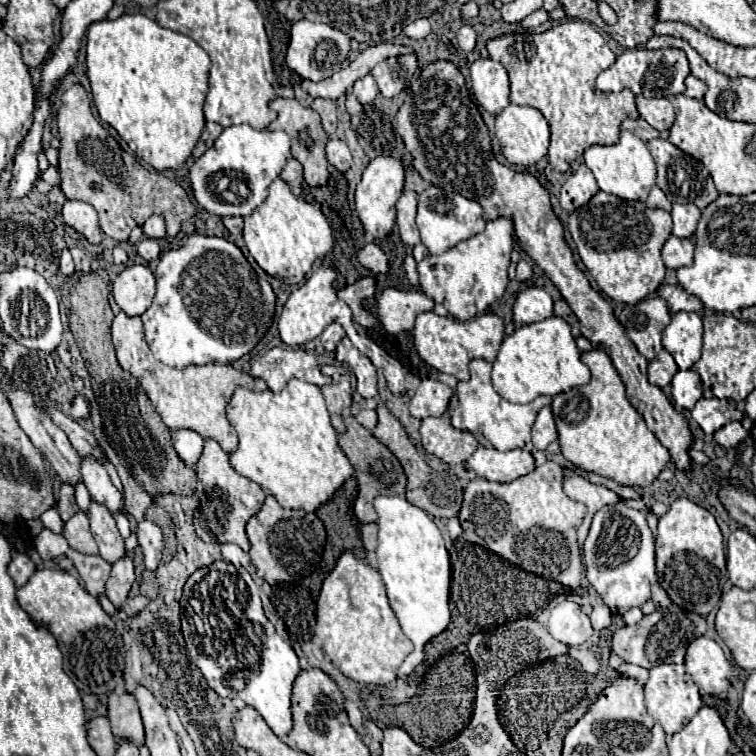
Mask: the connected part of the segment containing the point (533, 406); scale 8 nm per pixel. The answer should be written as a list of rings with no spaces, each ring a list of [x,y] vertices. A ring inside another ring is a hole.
[[[472,359],[470,361],[470,381],[458,383],[456,393],[460,399],[462,425],[470,433],[482,433],[498,451],[510,451],[516,447],[524,447],[530,441],[530,429],[534,425],[538,412],[542,407],[550,405],[552,398],[538,396],[526,404],[508,403],[494,391],[490,383],[490,369],[492,369],[492,363],[488,363],[486,359]]]

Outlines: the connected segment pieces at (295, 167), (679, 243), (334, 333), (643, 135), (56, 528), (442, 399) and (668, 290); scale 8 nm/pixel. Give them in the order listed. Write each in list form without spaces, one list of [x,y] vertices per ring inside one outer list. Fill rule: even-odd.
[[[288,159],[282,175],[280,175],[292,189],[292,193],[296,197],[302,195],[302,183],[304,183],[304,177],[302,177],[302,165],[296,161],[296,159]]]
[[[674,235],[668,237],[662,249],[662,259],[668,269],[680,269],[692,263],[694,259],[694,241],[692,239],[678,239]]]
[[[332,323],[332,325],[328,325],[328,327],[324,329],[324,333],[320,335],[322,347],[324,347],[326,351],[334,351],[334,349],[336,349],[336,345],[340,343],[340,339],[342,339],[344,335],[346,335],[346,333],[344,333],[342,325],[338,325],[338,323]]]
[[[642,117],[640,119],[626,119],[622,123],[622,127],[628,129],[630,133],[634,133],[636,137],[640,137],[642,141],[650,141],[650,139],[658,137],[658,131],[654,127],[650,127],[646,121],[642,121]]]
[[[54,507],[46,509],[46,511],[40,515],[40,521],[44,523],[44,527],[52,529],[54,533],[60,533],[62,527],[64,527],[64,523],[62,523],[62,519],[60,519],[60,515],[58,515],[58,511],[56,511]]]
[[[424,379],[410,399],[410,415],[416,419],[440,417],[448,409],[450,397],[452,389],[448,385],[434,379]]]
[[[666,285],[666,287],[660,287],[660,289],[658,289],[658,295],[668,301],[672,313],[678,313],[678,311],[692,311],[692,313],[704,315],[704,309],[706,309],[704,303],[702,303],[696,295],[684,291],[680,285]]]

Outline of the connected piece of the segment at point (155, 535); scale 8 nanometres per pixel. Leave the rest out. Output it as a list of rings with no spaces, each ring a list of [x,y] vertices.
[[[138,525],[138,543],[142,547],[144,553],[144,565],[150,571],[156,571],[160,557],[162,557],[162,547],[164,547],[164,539],[162,539],[162,531],[158,525]]]

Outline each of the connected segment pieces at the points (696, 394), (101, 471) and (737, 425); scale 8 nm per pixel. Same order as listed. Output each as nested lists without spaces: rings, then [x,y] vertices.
[[[694,369],[678,371],[672,379],[672,397],[678,407],[692,409],[702,397],[702,381]]]
[[[82,457],[80,473],[90,491],[90,497],[98,497],[98,501],[102,501],[102,505],[106,505],[112,513],[122,509],[122,495],[112,485],[104,465],[96,457]]]
[[[732,421],[728,425],[724,425],[722,429],[718,429],[718,433],[714,433],[716,443],[720,443],[726,449],[734,449],[740,441],[746,439],[746,429],[742,427],[740,421]]]

